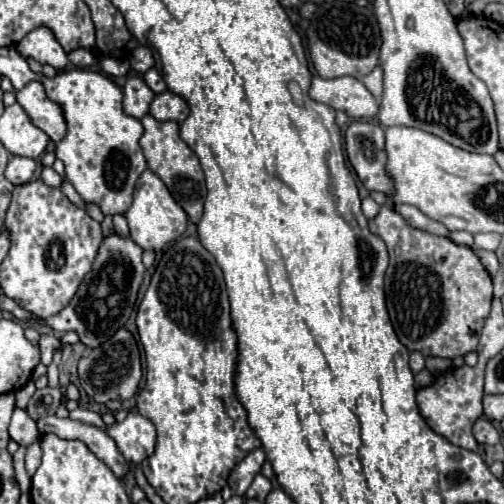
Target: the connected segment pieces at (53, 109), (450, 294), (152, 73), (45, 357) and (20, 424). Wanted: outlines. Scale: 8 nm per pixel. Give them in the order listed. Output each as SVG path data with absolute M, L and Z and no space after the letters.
M32 81L22 91L16 91L16 101L26 109L26 113L30 109L32 123L40 127L56 145L64 139L66 119L62 107L48 99L40 81Z
M388 205L370 221L370 231L386 243L390 253L386 305L394 331L408 351L442 359L464 357L476 351L492 301L492 277L478 255L470 247L452 243L448 237L410 227L406 219Z
M156 69L146 71L146 73L144 73L144 81L146 81L146 85L148 85L154 93L162 93L162 91L166 89L166 83L164 83L164 79L160 77L160 73L158 73Z
M42 335L42 337L40 337L40 343L38 343L38 347L40 347L42 363L44 363L44 365L50 365L50 363L52 363L52 357L54 357L54 353L56 353L58 349L62 349L64 345L60 343L60 339L58 339L56 335Z
M14 409L12 415L12 423L10 423L10 437L20 445L20 447L28 447L32 443L36 443L40 439L40 433L36 429L34 419L30 419L22 409Z

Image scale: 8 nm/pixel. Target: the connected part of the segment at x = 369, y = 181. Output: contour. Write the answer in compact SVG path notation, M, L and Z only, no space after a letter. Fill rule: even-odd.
M352 121L346 129L348 159L368 191L382 191L394 197L394 179L386 171L386 147L384 129L376 123Z

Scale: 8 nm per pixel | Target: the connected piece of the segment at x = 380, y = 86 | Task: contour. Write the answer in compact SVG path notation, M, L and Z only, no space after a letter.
M376 67L370 75L364 77L364 85L374 93L376 99L382 97L382 91L384 91L384 73L382 73L382 67Z

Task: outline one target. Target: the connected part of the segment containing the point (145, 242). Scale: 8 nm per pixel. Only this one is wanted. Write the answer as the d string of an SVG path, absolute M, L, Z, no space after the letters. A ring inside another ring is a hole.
M146 169L136 183L134 201L126 213L126 221L130 225L132 241L136 245L140 245L144 251L154 251L154 253L158 253L166 243L176 241L188 227L186 211L174 201L174 197L168 193L166 185L150 169Z

